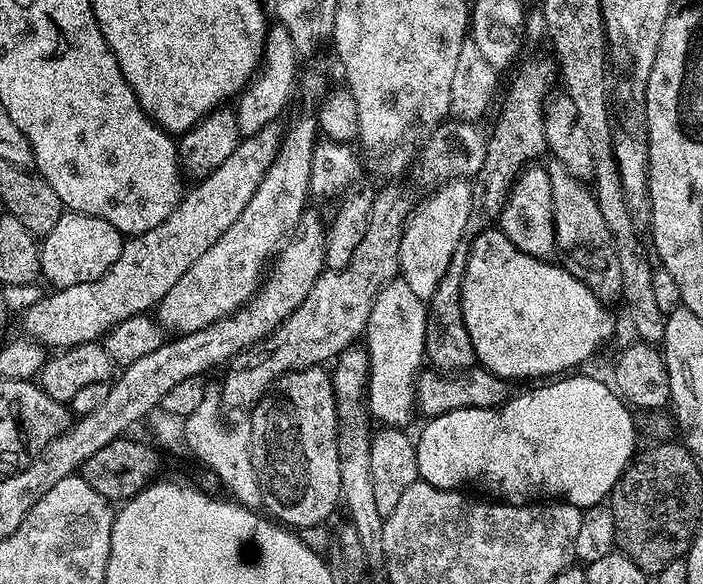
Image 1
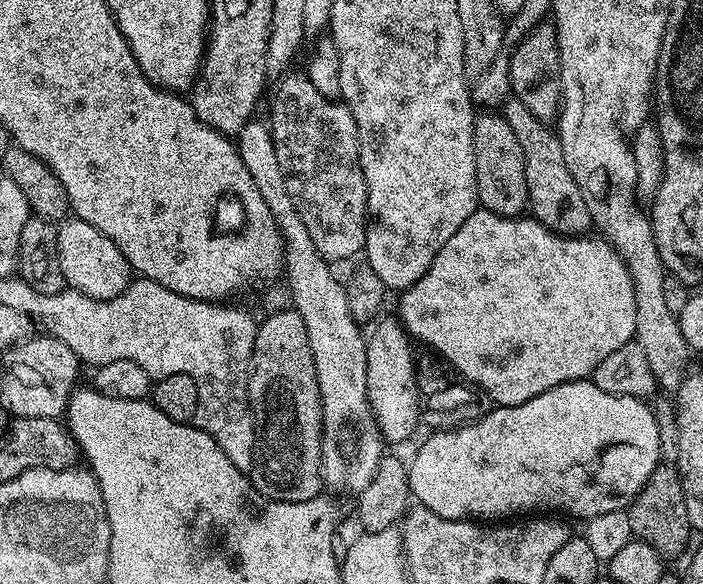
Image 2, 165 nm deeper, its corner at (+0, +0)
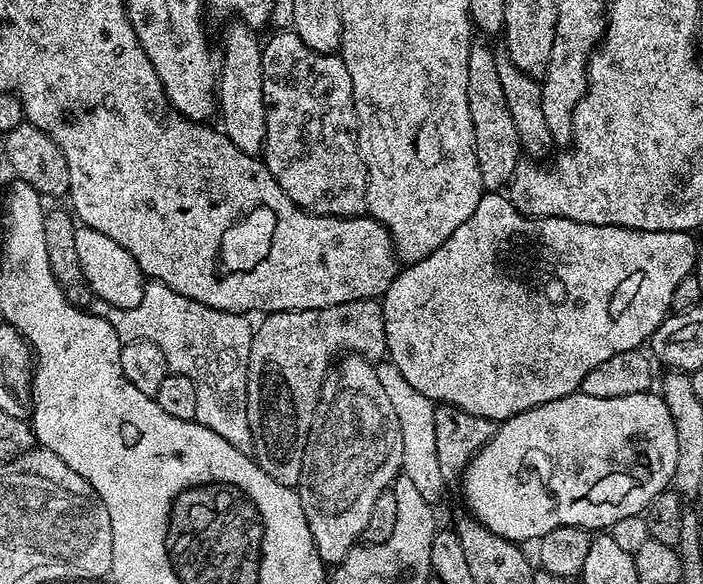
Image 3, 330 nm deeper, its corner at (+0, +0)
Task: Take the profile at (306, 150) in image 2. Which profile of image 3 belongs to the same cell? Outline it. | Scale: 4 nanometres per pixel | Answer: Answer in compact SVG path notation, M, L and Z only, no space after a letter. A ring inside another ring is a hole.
M280 30L263 41L262 47L262 94L268 109L266 110L266 142L262 149L264 165L270 170L270 174L286 190L286 194L302 210L306 210L311 216L362 216L365 215L368 203L366 202L366 190L368 189L368 171L364 165L364 159L360 157L360 145L356 135L356 111L354 110L354 98L350 86L350 70L346 70L344 59L339 54L315 52L298 38L298 34L291 30Z

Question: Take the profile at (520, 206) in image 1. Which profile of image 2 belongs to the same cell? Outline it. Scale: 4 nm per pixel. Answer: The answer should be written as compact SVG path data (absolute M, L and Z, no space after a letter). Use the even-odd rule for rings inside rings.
M484 110L476 117L472 137L474 138L476 198L479 207L485 212L493 212L499 216L521 215L528 208L528 191L526 190L526 162L522 154L522 146L518 146L518 134L514 134L514 130L510 130L510 122L506 122L503 115L492 110Z

